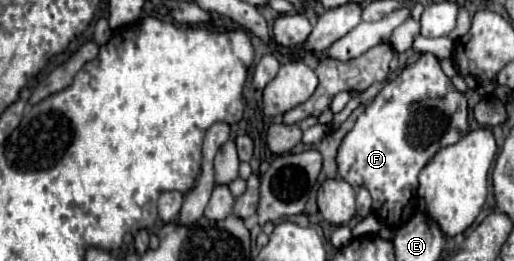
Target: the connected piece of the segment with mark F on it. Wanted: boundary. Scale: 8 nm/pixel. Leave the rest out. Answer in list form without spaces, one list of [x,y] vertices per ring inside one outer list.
[[[421,54],[417,62],[405,66],[401,74],[385,84],[375,100],[365,108],[365,112],[357,118],[353,130],[343,138],[337,150],[337,166],[339,174],[351,186],[365,186],[373,196],[373,212],[375,216],[389,228],[399,228],[411,214],[417,210],[417,176],[431,162],[431,158],[443,150],[459,142],[469,132],[469,112],[467,98],[459,90],[451,86],[451,80],[439,66],[439,60],[433,54]]]

